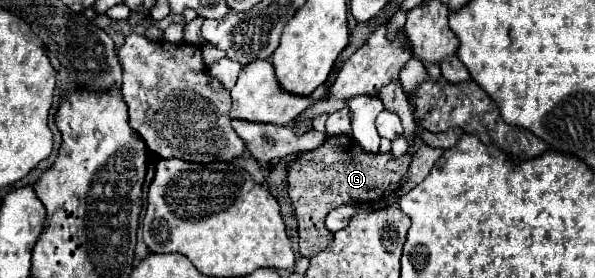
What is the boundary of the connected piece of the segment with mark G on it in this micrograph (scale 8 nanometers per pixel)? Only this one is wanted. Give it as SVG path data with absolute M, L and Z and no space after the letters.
M347 135L329 137L319 149L301 153L287 169L289 199L299 221L299 253L305 257L315 257L333 241L331 231L325 227L325 217L331 209L347 203L375 203L381 197L393 195L405 177L409 163L409 153L397 159L393 159L389 153L371 155L365 153L359 143Z

